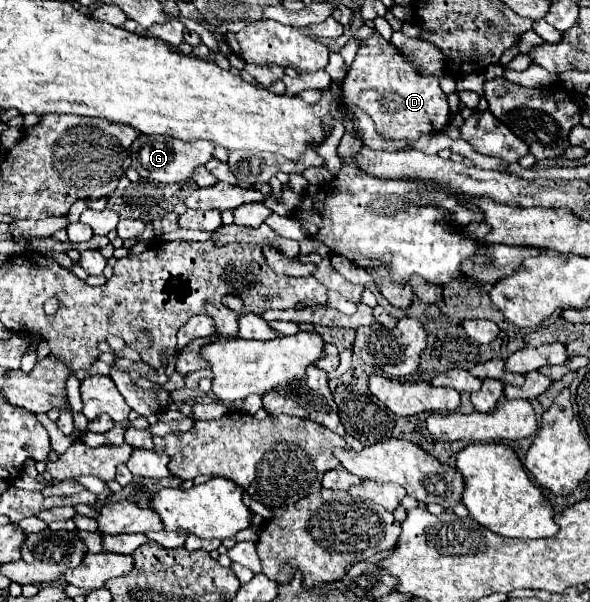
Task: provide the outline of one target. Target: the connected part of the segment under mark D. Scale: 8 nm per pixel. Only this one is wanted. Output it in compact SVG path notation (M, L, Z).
M377 33L361 41L351 71L343 85L343 103L357 105L375 123L375 129L385 139L417 139L421 135L439 133L449 125L447 95L441 91L435 77L419 75L399 51Z

